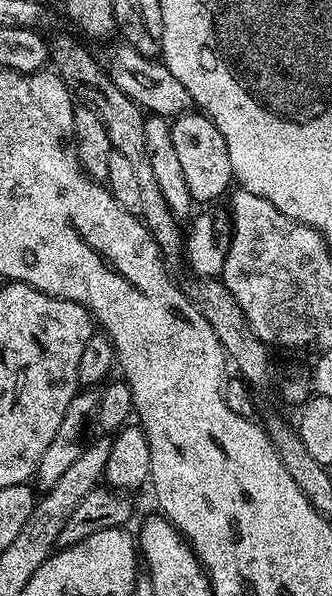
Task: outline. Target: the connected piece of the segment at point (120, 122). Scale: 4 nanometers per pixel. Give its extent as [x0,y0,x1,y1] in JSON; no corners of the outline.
[52,35,184,256]

